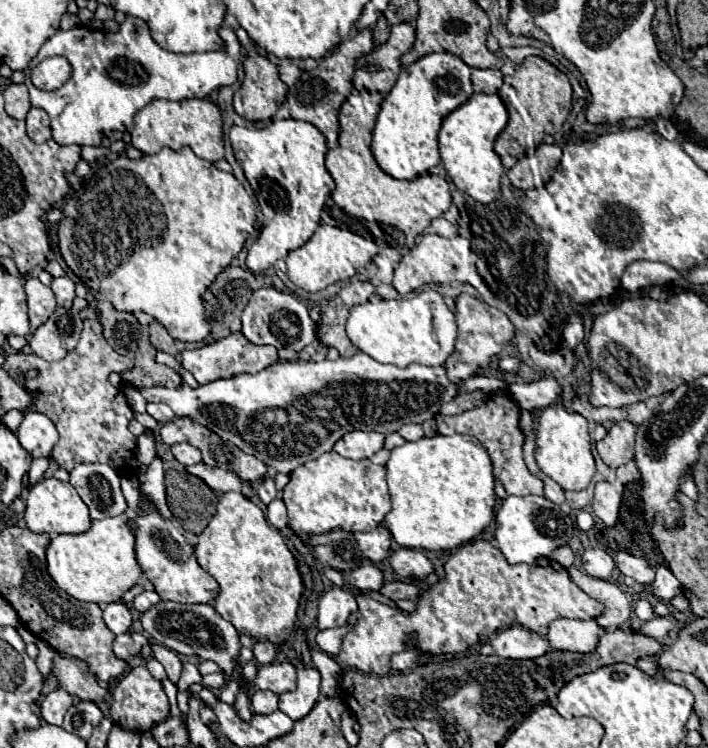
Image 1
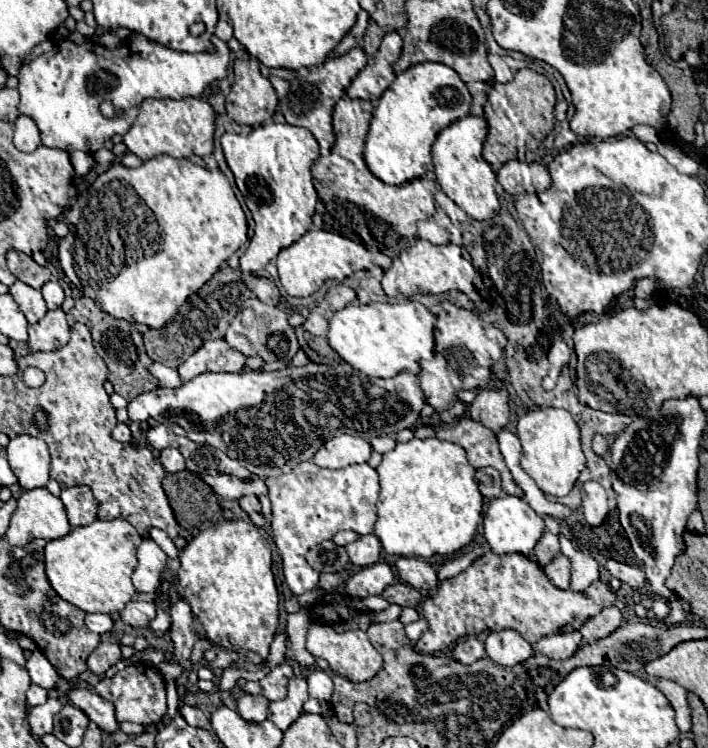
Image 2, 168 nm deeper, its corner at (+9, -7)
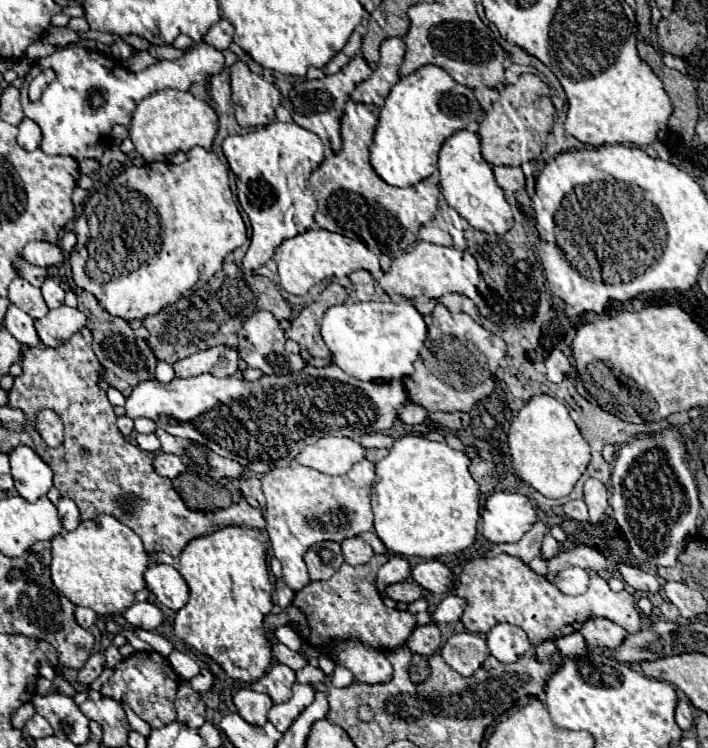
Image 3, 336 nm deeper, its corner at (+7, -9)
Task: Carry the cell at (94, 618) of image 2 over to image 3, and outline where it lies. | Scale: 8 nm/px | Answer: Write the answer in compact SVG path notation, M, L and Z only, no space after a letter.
M78 607L78 609L76 609L76 621L78 621L84 629L90 629L90 627L96 623L96 619L98 619L98 615L96 615L92 609L88 609L88 607Z

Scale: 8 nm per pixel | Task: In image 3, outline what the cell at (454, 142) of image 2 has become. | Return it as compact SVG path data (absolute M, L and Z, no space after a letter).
M468 129L456 131L448 137L440 149L438 157L440 187L442 195L450 207L454 207L474 229L484 233L504 235L512 227L512 211L504 199L502 187L496 183L490 163L484 161L480 153L480 137Z

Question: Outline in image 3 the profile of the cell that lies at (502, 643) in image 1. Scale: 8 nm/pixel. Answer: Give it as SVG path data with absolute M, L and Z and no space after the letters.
M498 623L486 637L490 653L502 661L502 663L514 663L518 657L526 655L532 645L526 637L526 633L510 623Z

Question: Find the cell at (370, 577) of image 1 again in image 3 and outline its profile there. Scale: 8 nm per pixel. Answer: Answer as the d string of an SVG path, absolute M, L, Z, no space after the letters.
M390 557L376 573L376 589L382 593L388 585L400 583L410 575L410 563L404 557Z

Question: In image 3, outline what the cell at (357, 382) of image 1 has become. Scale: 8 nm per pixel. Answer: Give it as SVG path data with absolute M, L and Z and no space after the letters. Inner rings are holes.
M332 363L322 369L304 365L298 375L264 375L258 381L220 379L208 373L190 379L174 377L168 385L156 379L142 381L124 407L130 419L148 417L174 437L206 445L220 457L234 459L250 471L266 475L296 461L298 453L320 437L340 435L358 441L362 435L392 429L406 403L408 391L402 381L366 383ZM166 415L178 421L166 421Z

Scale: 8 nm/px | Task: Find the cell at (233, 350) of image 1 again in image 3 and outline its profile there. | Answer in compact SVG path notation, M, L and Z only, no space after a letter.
M216 345L196 355L190 355L174 363L176 377L194 377L210 373L214 377L228 377L238 371L238 353L232 347Z

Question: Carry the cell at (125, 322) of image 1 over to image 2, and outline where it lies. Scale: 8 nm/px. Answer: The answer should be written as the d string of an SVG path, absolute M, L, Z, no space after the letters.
M88 299L80 305L80 321L90 329L96 353L108 365L108 369L110 369L108 379L112 381L114 391L118 395L132 401L136 395L140 395L144 391L152 391L152 389L158 387L158 379L148 371L148 367L152 365L152 359L146 355L144 345L142 345L142 335L136 331L136 327L132 323L104 313L102 309L98 309Z

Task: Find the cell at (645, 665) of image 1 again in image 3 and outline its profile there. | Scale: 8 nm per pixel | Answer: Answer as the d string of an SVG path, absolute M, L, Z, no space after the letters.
M678 701L676 705L676 723L682 731L690 731L692 727L692 707L686 701Z

